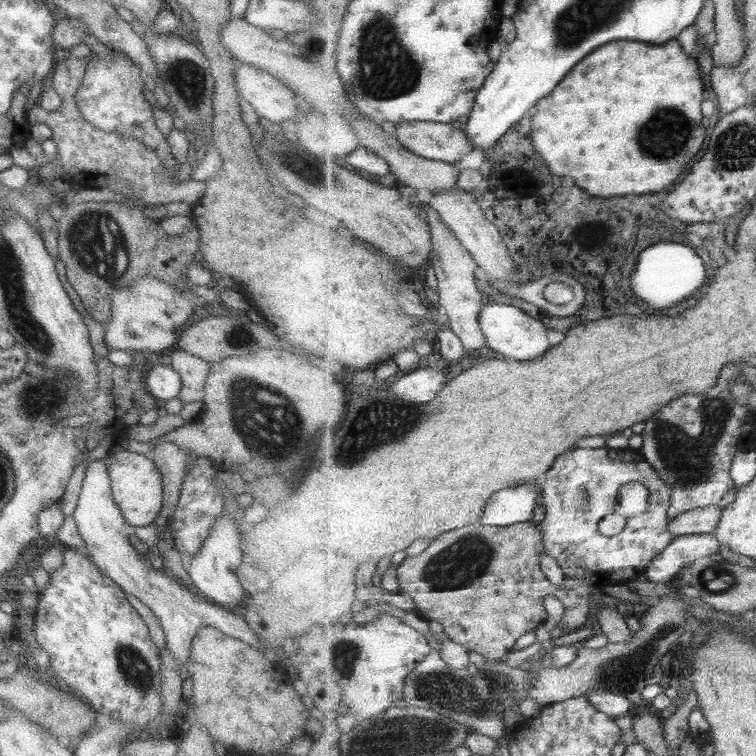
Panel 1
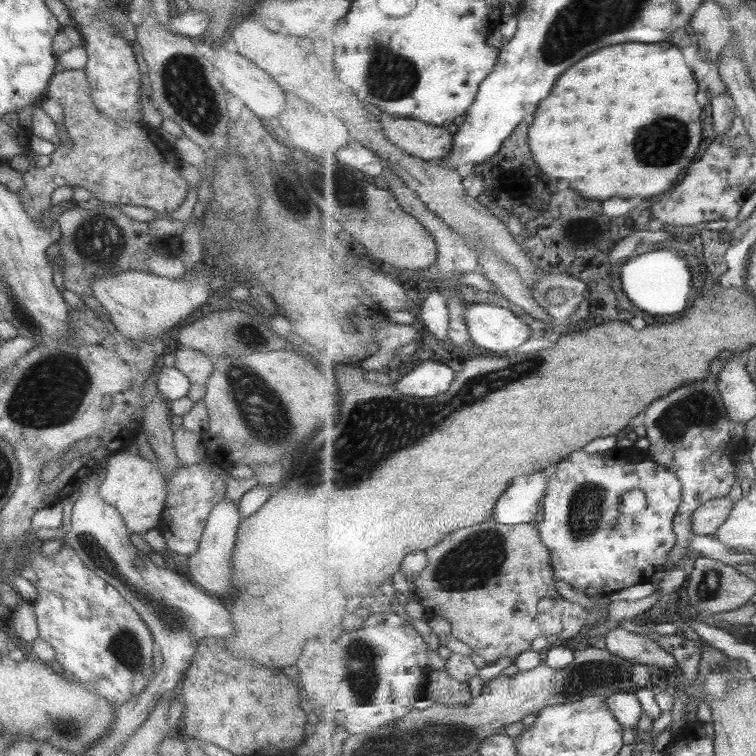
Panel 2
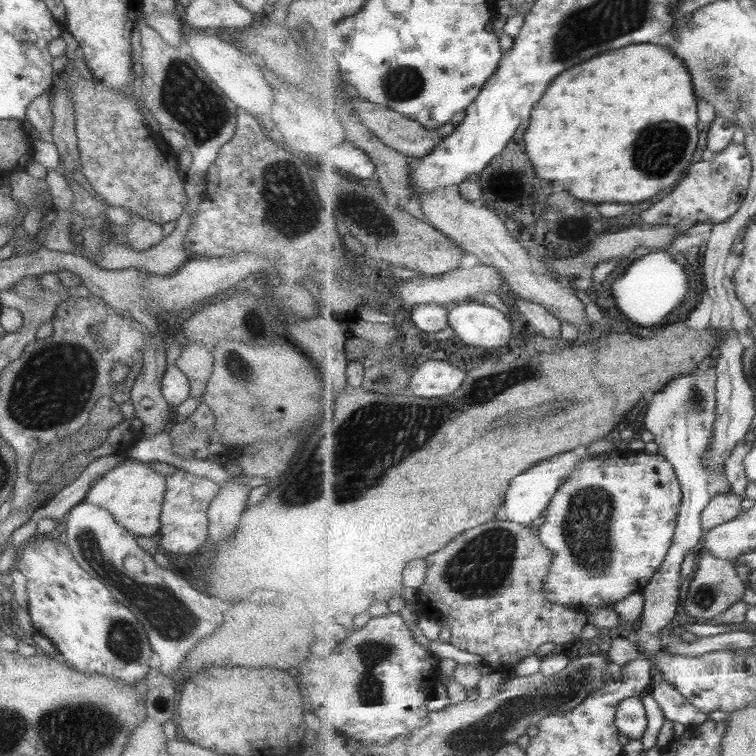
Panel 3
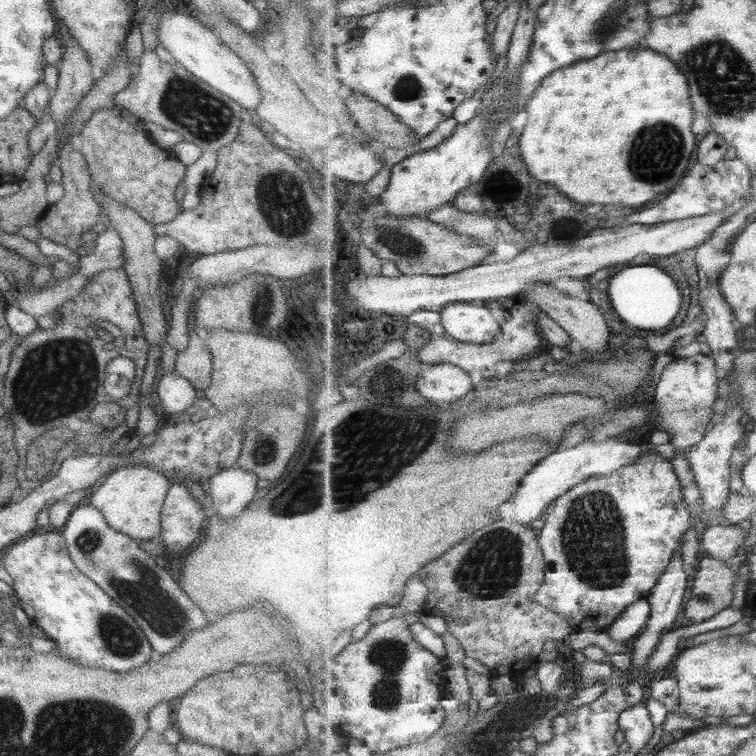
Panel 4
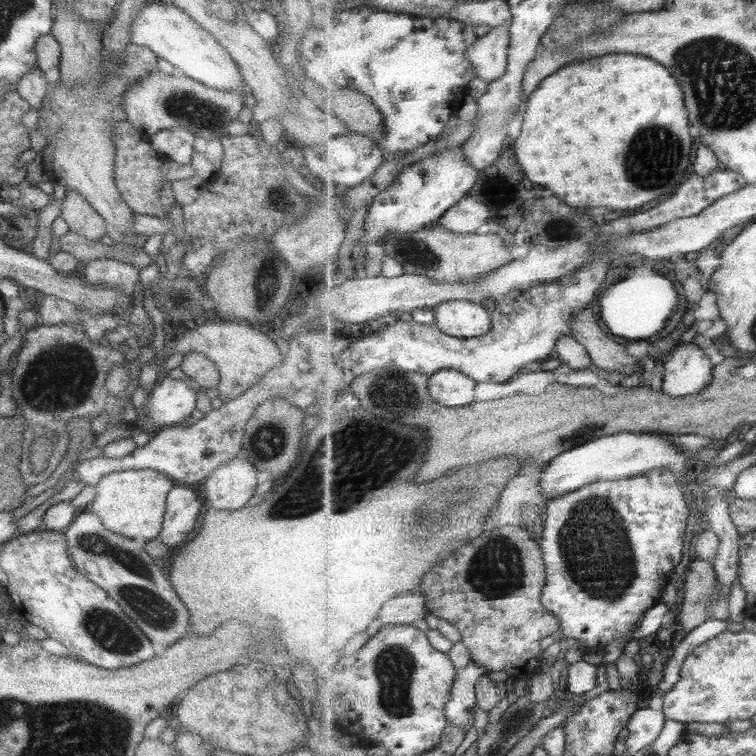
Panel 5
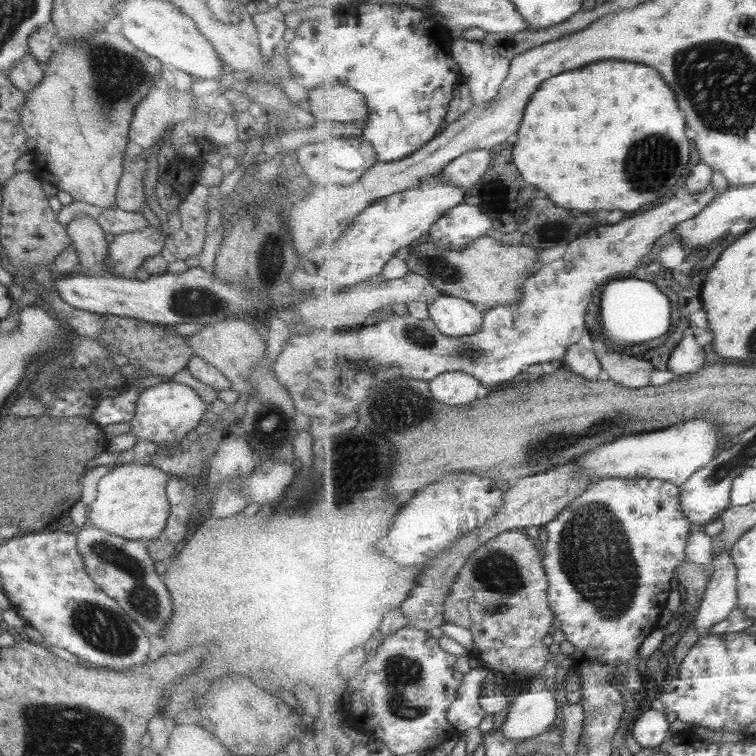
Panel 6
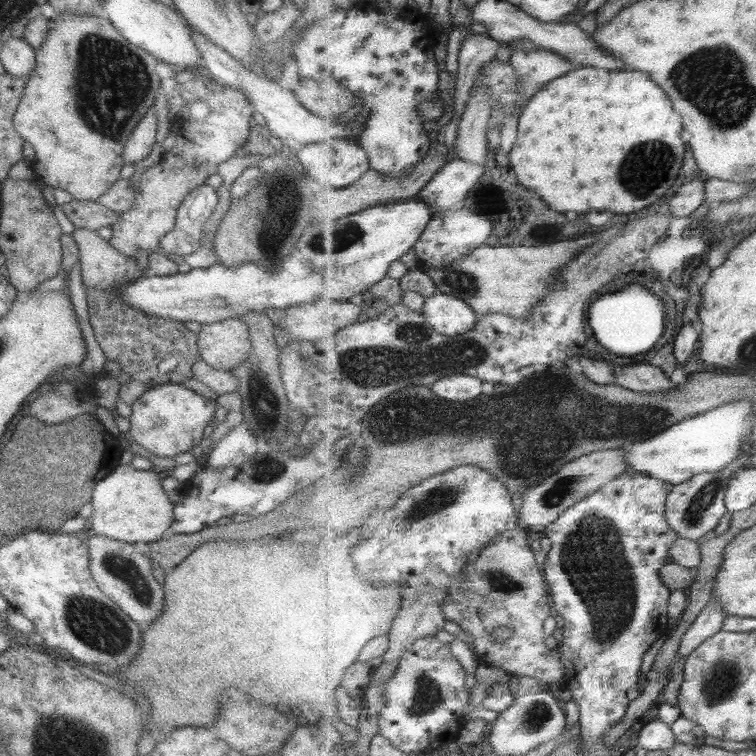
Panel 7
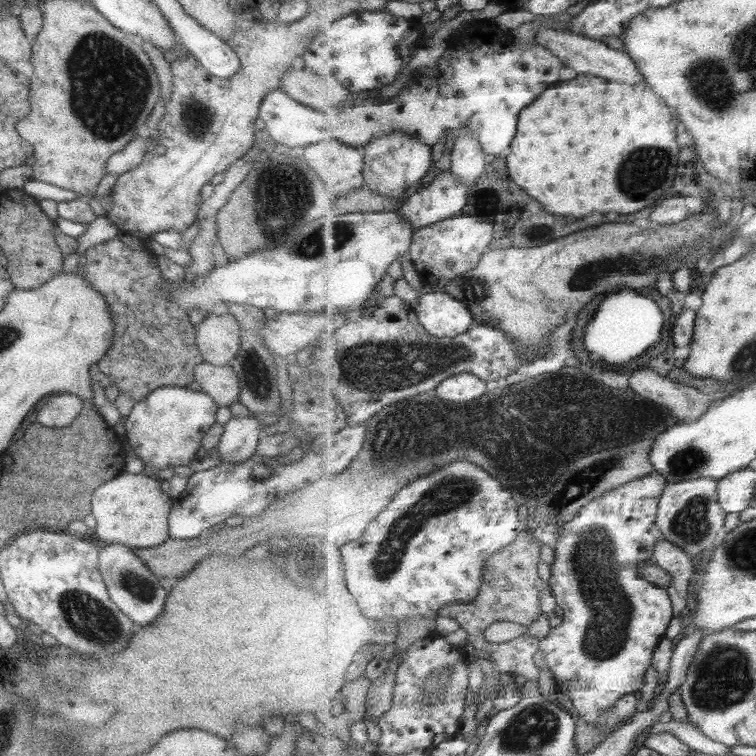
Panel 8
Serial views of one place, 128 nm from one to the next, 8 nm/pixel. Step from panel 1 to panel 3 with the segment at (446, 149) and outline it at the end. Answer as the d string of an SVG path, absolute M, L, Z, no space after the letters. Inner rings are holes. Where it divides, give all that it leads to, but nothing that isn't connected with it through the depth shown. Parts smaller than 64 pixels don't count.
M353 93L353 98L355 98L353 100L355 106L354 113L359 114L358 117L362 121L362 124L367 126L385 146L389 146L409 157L423 159L423 157L427 157L433 153L444 140L444 138L441 138L439 131L424 128L419 122L410 119L400 112L391 110L381 104L369 102L355 93Z

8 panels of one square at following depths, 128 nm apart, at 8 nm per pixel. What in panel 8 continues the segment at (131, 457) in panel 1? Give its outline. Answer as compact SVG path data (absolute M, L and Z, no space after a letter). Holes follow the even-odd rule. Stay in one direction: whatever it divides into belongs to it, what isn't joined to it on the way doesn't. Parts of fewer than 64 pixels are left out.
M121 470L121 472L95 487L90 496L90 512L95 518L95 527L89 533L93 539L103 540L108 543L124 544L130 549L149 548L168 540L168 514L173 498L160 489L160 480L143 472L132 474Z

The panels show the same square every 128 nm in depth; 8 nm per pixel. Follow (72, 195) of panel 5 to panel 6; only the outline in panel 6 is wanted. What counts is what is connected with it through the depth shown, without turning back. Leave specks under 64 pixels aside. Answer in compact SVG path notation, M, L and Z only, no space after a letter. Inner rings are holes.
M79 215L64 227L76 250L78 262L85 268L87 275L107 275L105 260L109 237L102 226L89 215Z

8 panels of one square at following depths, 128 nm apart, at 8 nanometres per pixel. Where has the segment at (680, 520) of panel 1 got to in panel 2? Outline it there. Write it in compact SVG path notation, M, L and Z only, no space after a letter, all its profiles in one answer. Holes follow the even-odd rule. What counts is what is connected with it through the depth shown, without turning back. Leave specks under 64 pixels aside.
M729 497L715 498L699 507L692 516L692 533L699 535L716 535L729 518L734 502Z

